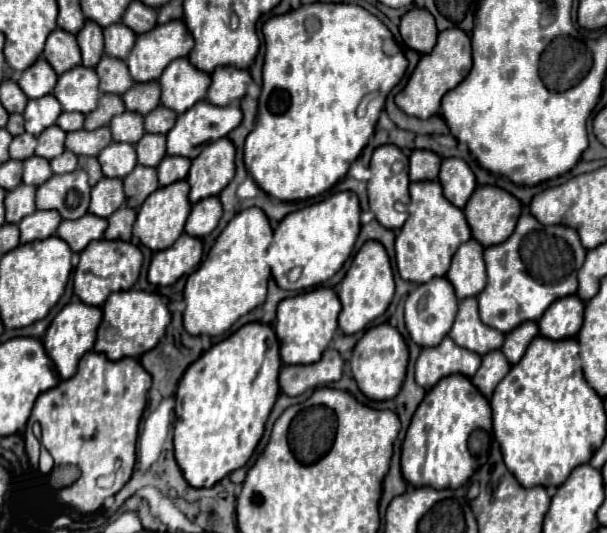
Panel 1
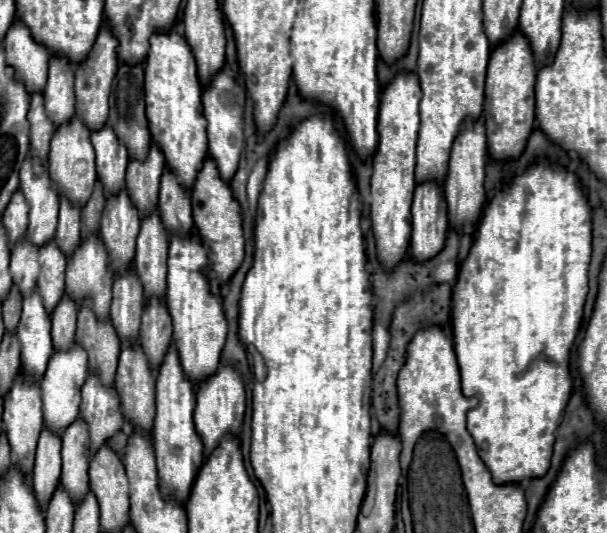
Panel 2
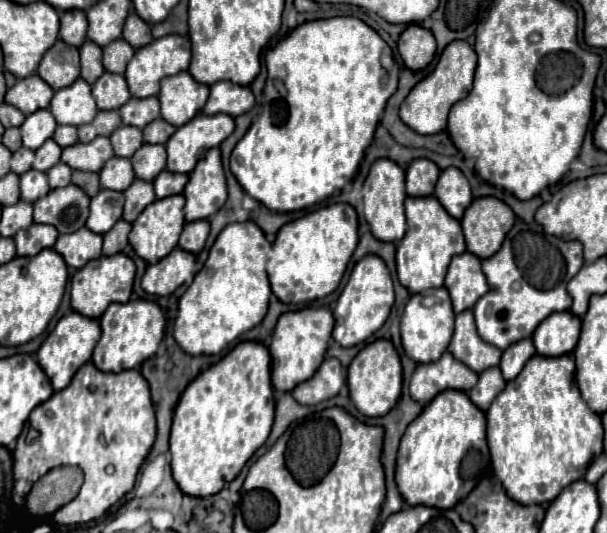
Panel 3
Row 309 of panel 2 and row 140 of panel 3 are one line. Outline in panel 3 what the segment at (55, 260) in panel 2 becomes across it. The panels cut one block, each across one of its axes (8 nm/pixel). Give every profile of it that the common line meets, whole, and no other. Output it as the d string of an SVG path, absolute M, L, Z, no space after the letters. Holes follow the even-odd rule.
M48 138L48 140L36 150L34 168L46 172L46 170L52 168L56 162L60 162L60 154L62 154L62 148L60 148L52 138Z

